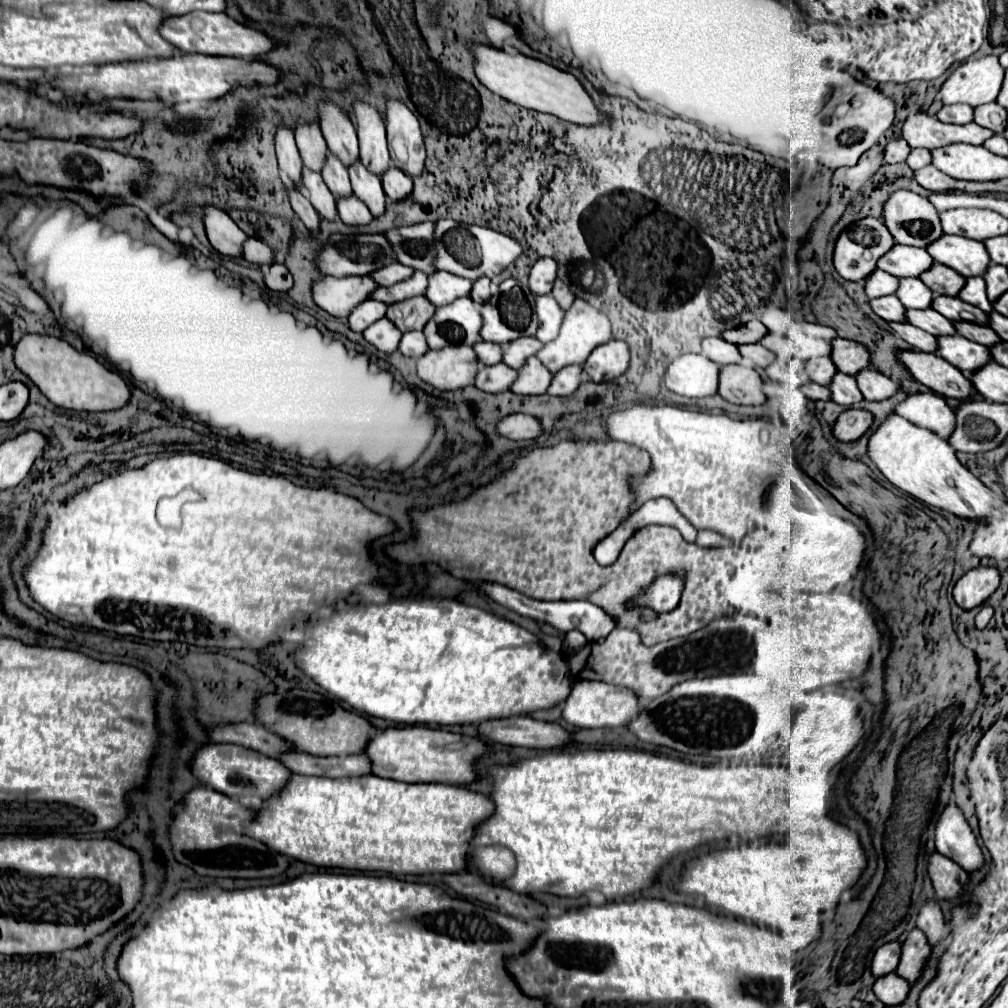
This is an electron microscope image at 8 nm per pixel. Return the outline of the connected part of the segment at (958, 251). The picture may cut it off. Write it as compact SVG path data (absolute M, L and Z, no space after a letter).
M944 234L940 240L930 244L926 250L936 262L956 270L958 274L966 278L984 276L984 268L992 264L988 250L984 248L984 242L970 240L964 236Z

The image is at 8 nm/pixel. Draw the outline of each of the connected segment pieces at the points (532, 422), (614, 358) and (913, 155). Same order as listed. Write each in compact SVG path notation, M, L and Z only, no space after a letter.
M510 414L498 422L498 432L510 440L534 440L544 432L544 426L530 414Z
M610 340L598 346L584 364L584 372L594 382L608 382L622 376L630 366L630 348L624 340Z
M914 148L914 150L910 152L906 164L908 164L912 170L924 168L924 166L932 164L932 154L930 154L930 150L926 150L926 148Z

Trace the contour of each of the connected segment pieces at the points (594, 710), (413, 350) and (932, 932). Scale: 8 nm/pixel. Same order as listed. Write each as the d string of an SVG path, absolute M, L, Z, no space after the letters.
M580 680L574 684L572 694L564 702L562 718L578 728L614 728L628 726L628 720L634 720L640 708L642 704L640 700L636 700L636 694L624 686L612 686L596 680Z
M406 332L400 340L400 348L398 348L404 356L410 358L420 358L424 356L424 352L428 352L428 344L424 340L424 332Z
M924 902L918 914L918 928L926 934L930 946L944 946L948 928L936 902Z

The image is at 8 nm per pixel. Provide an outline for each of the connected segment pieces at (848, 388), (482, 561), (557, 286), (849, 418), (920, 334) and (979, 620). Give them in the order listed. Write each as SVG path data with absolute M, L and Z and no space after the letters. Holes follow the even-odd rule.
M838 372L830 384L830 392L832 392L832 400L844 406L852 406L864 400L864 396L858 392L858 384L854 376L842 374Z
M562 440L558 446L554 448L536 448L532 452L528 452L528 456L522 456L516 460L514 468L506 474L502 474L496 482L492 482L486 488L480 488L476 494L472 494L468 500L462 500L458 504L450 504L450 506L438 506L438 508L430 508L426 512L412 512L416 530L418 530L418 540L412 542L404 542L404 544L394 544L388 546L388 554L400 562L406 564L426 564L426 562L434 562L440 568L444 568L446 572L450 572L456 578L468 580L468 582L496 582L502 586L508 586L512 590L518 590L530 598L536 600L588 600L596 606L600 606L608 616L614 618L616 626L620 628L636 628L636 632L640 632L642 644L644 646L654 646L658 642L666 642L672 638L680 638L680 636L688 636L704 626L708 626L712 620L720 618L720 616L728 616L734 614L736 608L732 608L730 604L726 604L724 596L720 594L720 580L722 580L722 572L734 574L734 562L736 562L736 548L702 548L696 544L690 544L682 538L682 534L676 528L670 526L646 526L642 530L636 532L636 538L630 538L630 542L626 542L624 546L624 558L618 558L612 566L600 566L594 556L592 550L596 546L596 542L600 542L604 536L608 536L612 530L616 530L622 520L626 518L626 514L630 512L632 504L634 504L634 492L630 488L630 480L636 476L644 476L650 472L650 456L648 452L642 452L636 446L628 446L624 442L580 442L580 440ZM662 574L680 574L684 580L684 592L682 592L682 600L680 600L680 608L674 608L672 612L666 614L656 614L650 608L628 608L628 600L632 600L632 596L640 596L640 592L644 592L644 588L648 588L648 584L652 584L652 580L656 580Z
M556 280L556 282L554 282L552 296L558 300L558 304L560 304L564 310L568 310L568 308L572 306L572 300L576 298L576 296L572 294L572 290L570 290L562 280Z
M844 410L834 426L834 436L840 442L854 442L858 438L862 438L870 428L872 428L874 416L868 410Z
M890 324L892 332L900 338L904 338L908 344L912 344L920 352L936 352L936 338L912 324Z
M988 604L982 605L980 611L976 614L976 628L978 628L978 630L984 630L993 615L994 609L992 606Z

